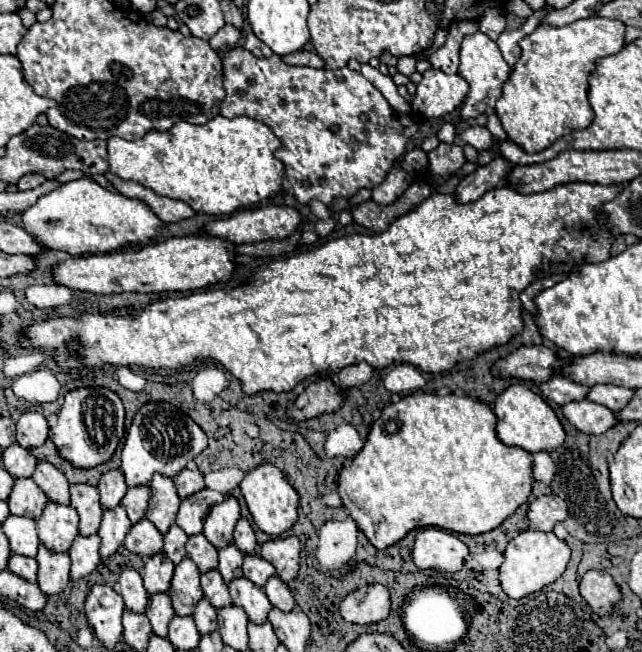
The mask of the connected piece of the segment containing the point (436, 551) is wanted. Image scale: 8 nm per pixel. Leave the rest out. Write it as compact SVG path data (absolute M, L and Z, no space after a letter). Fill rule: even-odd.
M441 528L417 530L413 546L413 562L421 570L431 568L431 570L457 572L461 570L467 554L469 554L467 546L447 530Z

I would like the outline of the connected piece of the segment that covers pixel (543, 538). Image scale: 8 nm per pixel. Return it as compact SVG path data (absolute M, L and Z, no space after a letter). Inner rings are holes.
M525 530L507 544L503 556L505 562L499 568L501 588L509 598L523 598L553 584L565 572L571 558L571 548L567 546L565 540L559 540L553 532Z

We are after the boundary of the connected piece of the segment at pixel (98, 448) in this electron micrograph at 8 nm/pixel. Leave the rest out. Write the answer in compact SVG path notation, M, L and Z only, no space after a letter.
M75 388L65 394L59 420L51 428L51 440L59 454L79 468L93 468L107 462L125 432L125 410L121 398L109 388Z

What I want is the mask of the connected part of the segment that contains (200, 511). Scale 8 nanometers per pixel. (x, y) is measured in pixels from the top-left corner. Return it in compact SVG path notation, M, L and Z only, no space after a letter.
M203 488L201 492L181 500L181 508L177 514L177 526L187 534L193 536L203 530L203 520L209 514L213 504L219 504L225 496L217 490Z

